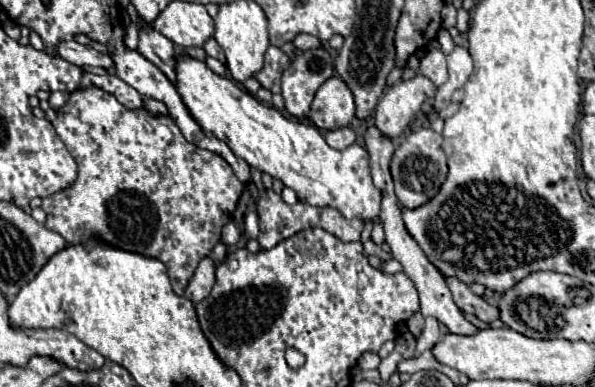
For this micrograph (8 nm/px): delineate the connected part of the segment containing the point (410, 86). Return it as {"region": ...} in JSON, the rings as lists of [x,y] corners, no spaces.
{"region":[[[421,73],[409,81],[399,81],[397,85],[387,87],[383,99],[375,107],[377,129],[389,139],[397,139],[435,91],[437,87]]]}

